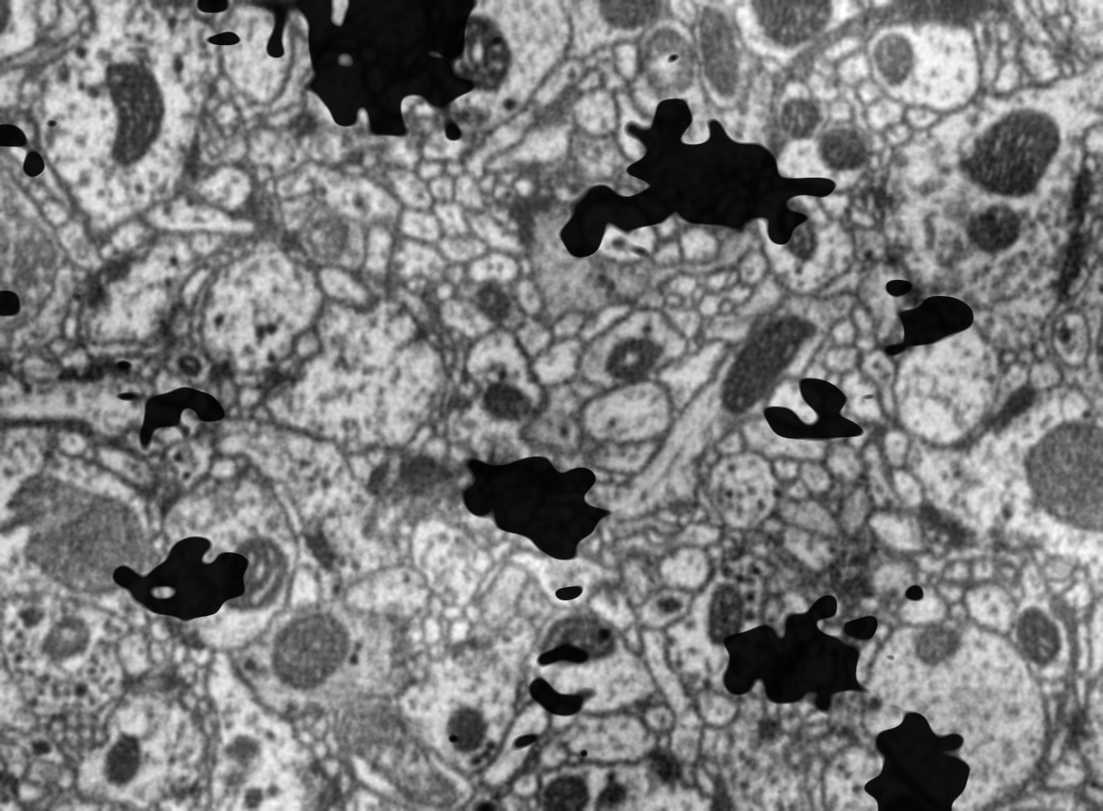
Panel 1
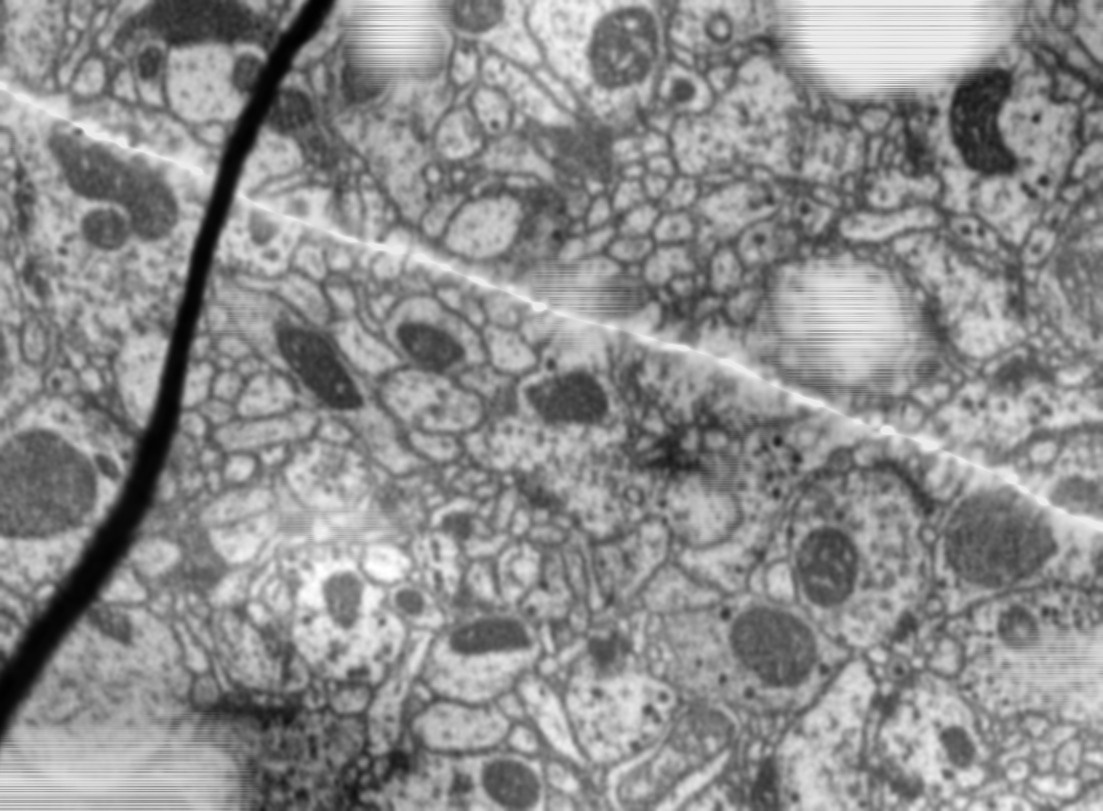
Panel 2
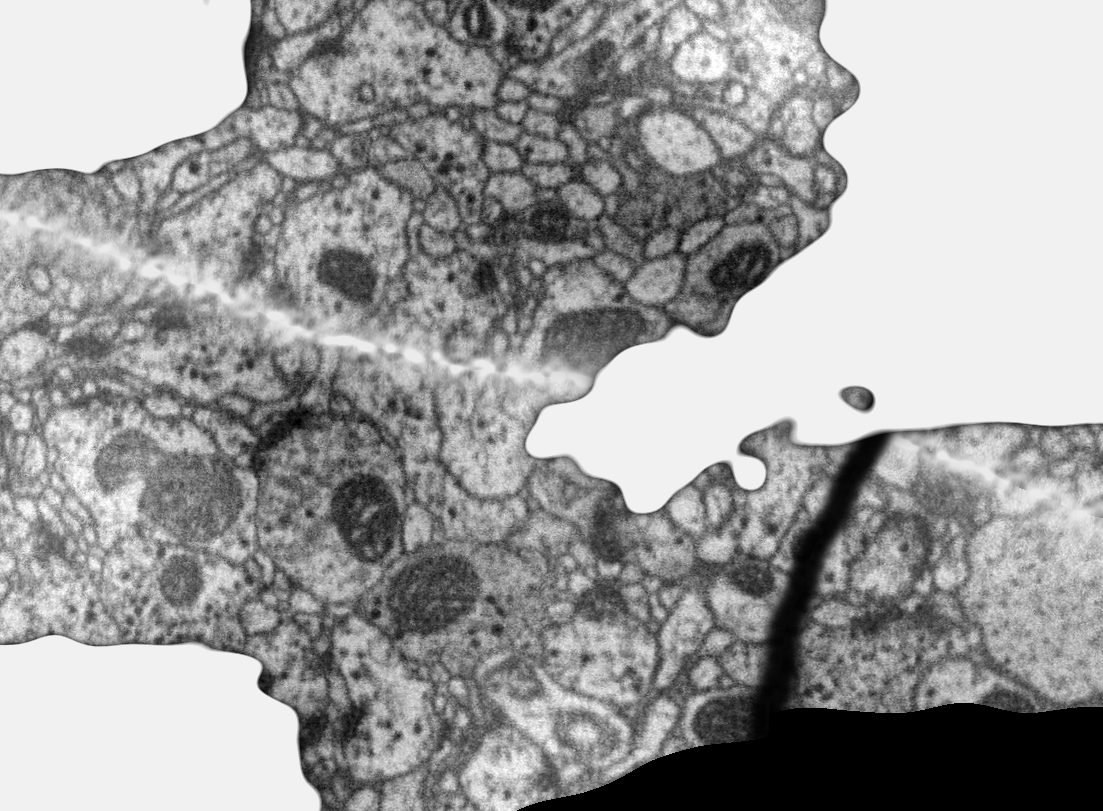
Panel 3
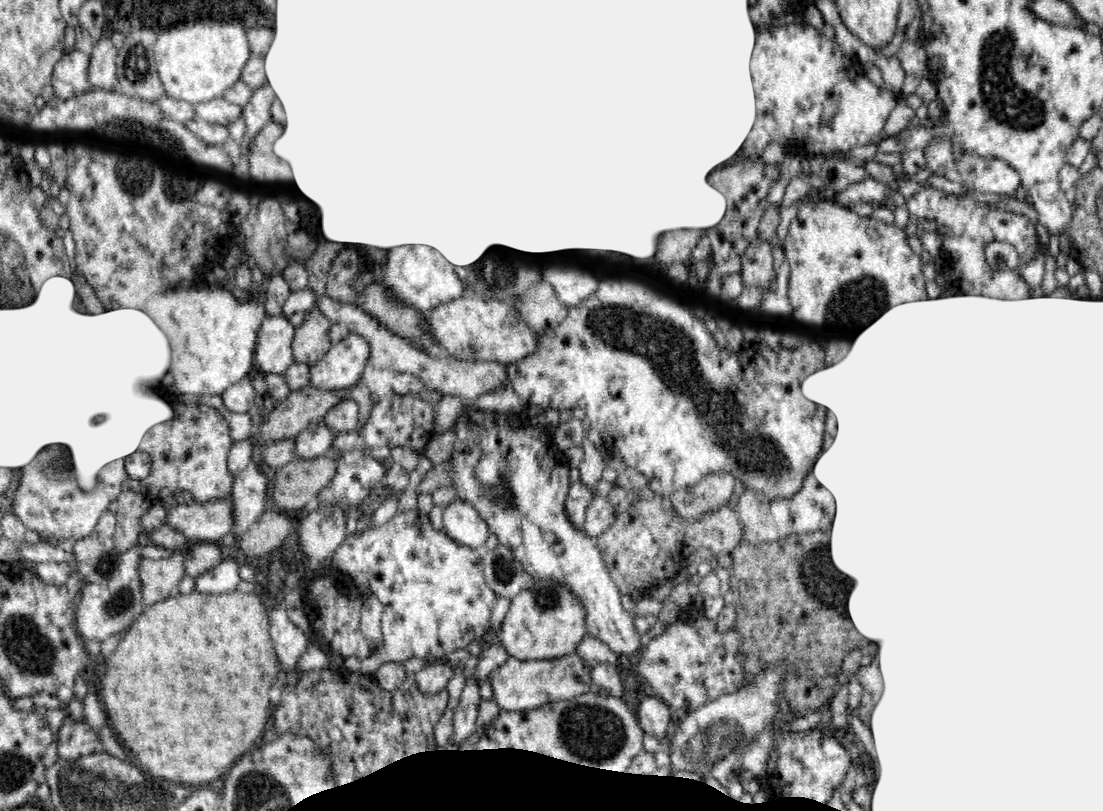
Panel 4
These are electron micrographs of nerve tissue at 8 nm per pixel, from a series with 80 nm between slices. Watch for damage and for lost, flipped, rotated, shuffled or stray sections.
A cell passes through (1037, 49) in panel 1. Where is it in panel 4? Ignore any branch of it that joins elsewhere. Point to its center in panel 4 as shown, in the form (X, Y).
(69, 78)

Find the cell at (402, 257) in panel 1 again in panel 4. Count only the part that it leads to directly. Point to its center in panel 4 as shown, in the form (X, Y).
(676, 243)

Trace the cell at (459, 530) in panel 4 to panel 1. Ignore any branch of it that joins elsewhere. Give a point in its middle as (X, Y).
(687, 569)

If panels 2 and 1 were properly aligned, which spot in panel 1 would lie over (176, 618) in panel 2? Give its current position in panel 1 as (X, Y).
(881, 637)

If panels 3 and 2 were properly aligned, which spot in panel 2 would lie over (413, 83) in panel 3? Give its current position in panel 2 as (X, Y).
(747, 152)

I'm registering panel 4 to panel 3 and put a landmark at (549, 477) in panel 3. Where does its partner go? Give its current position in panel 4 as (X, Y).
(722, 468)

